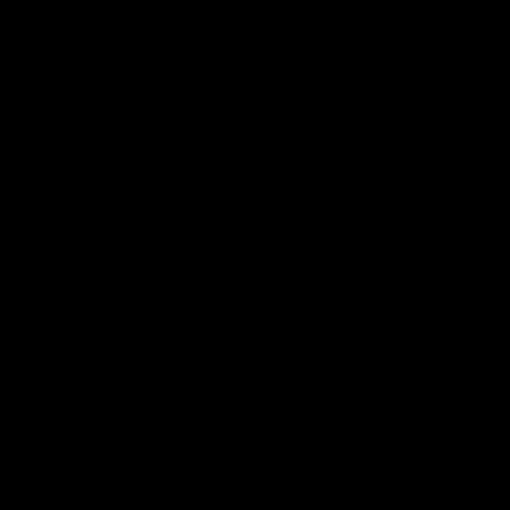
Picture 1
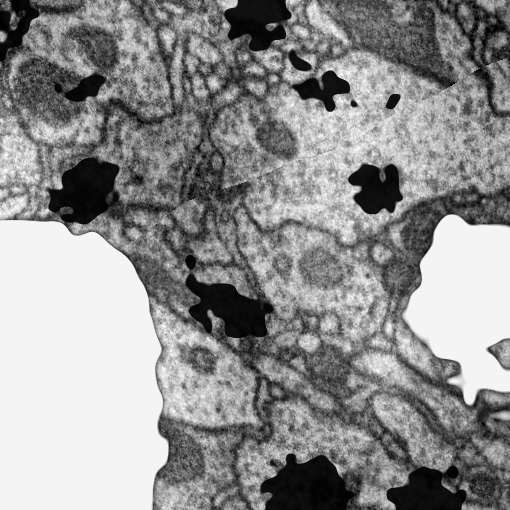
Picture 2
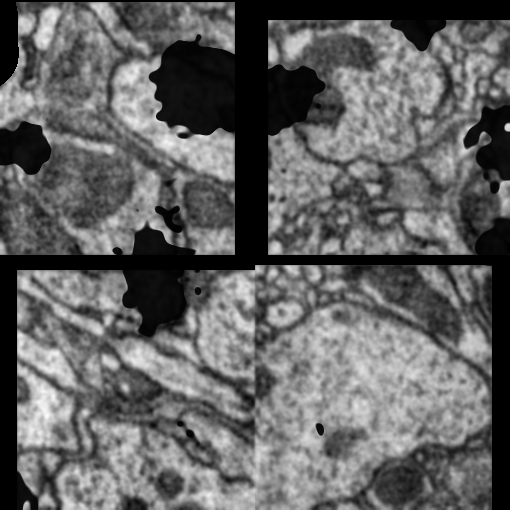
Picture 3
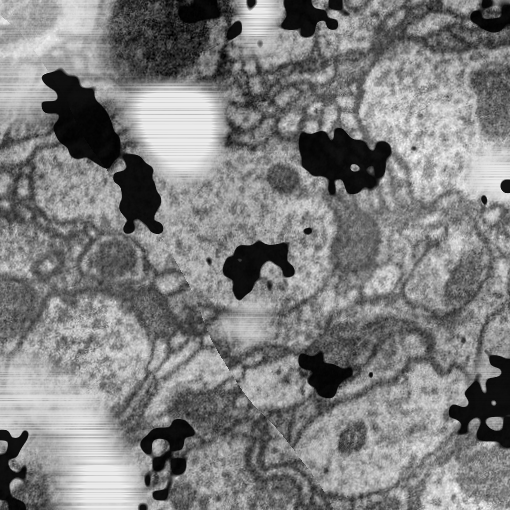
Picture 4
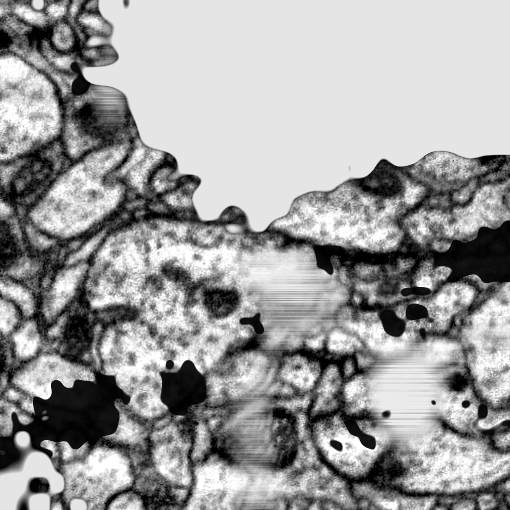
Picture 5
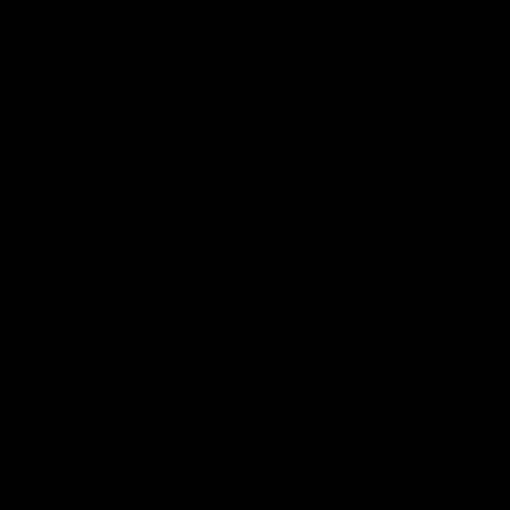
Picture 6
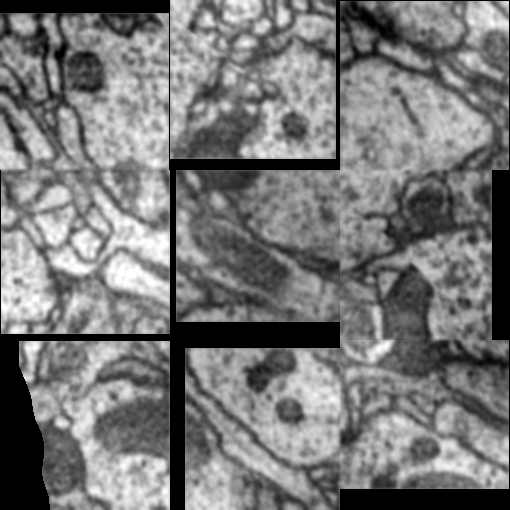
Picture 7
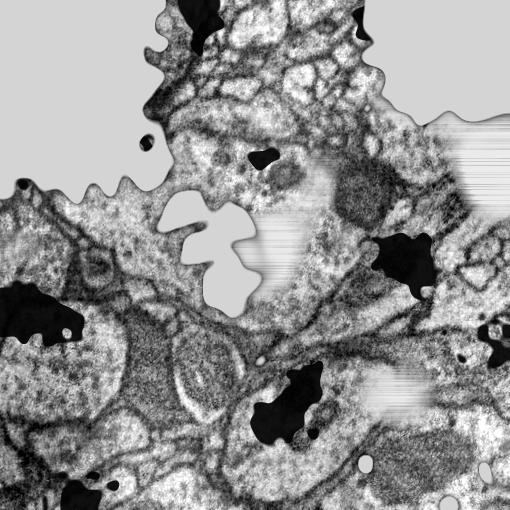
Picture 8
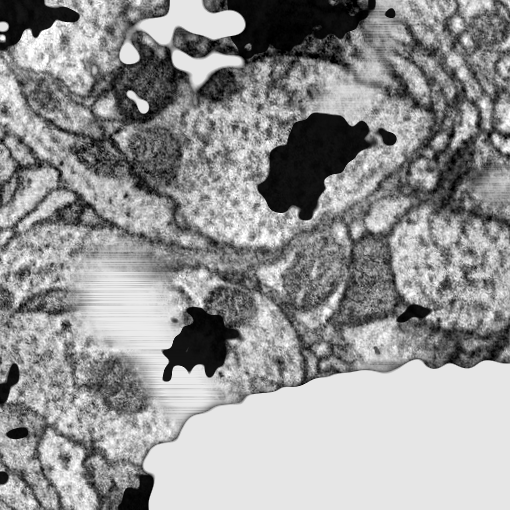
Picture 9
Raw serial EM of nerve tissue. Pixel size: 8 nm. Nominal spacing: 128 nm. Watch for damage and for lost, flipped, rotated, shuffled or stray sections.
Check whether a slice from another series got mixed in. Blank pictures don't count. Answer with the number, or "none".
5

